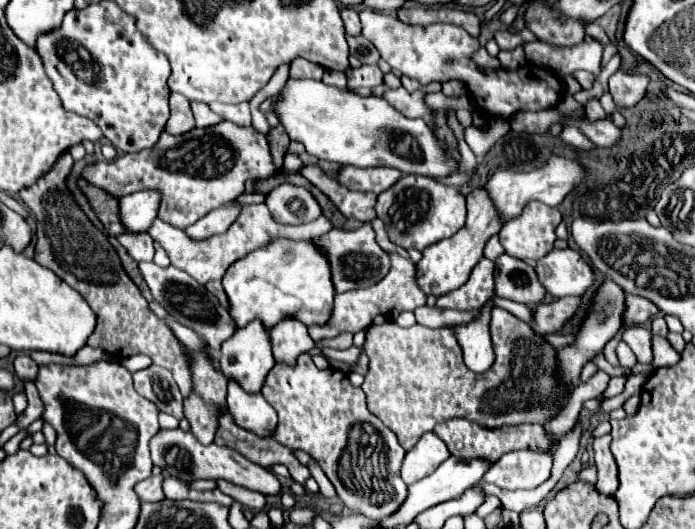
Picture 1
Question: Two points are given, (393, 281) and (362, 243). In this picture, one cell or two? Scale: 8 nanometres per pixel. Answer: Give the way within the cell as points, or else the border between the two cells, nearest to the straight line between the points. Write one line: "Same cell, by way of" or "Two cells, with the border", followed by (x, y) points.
Two cells, with the border (335, 293), (369, 288), (382, 280), (390, 271), (391, 266), (387, 251)

